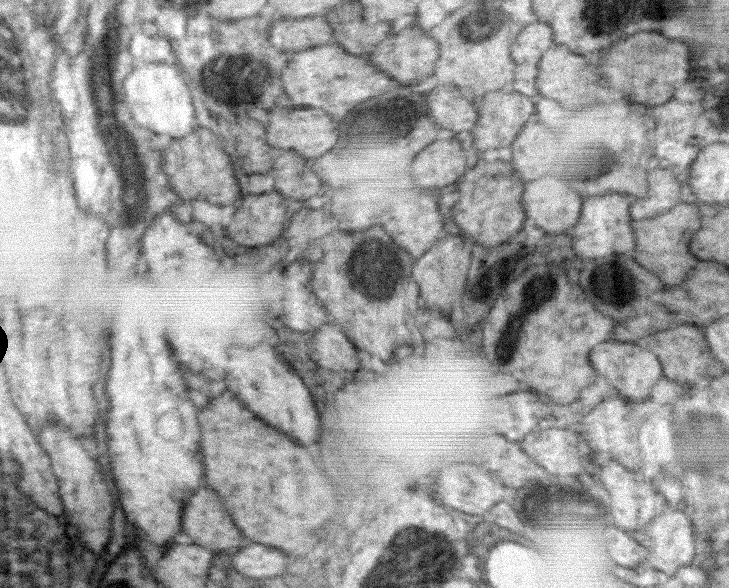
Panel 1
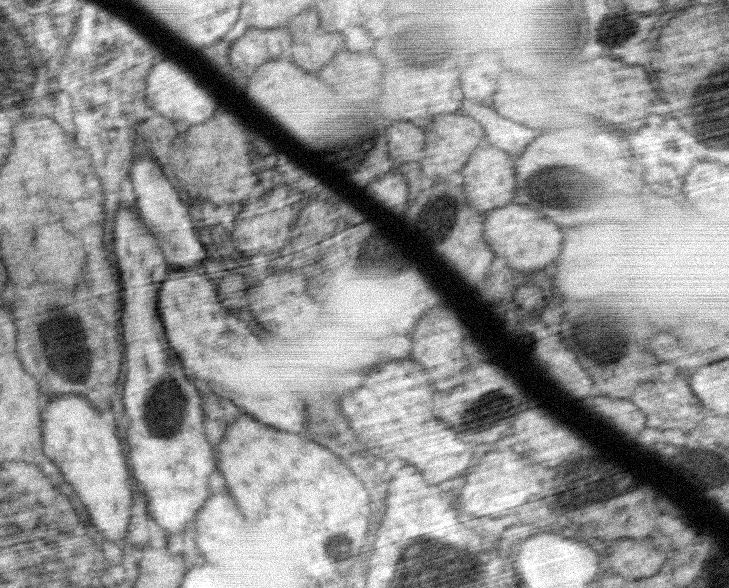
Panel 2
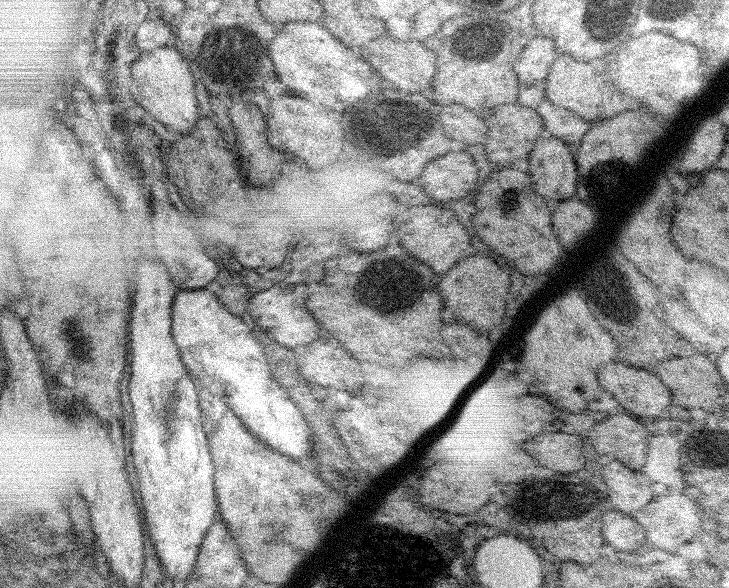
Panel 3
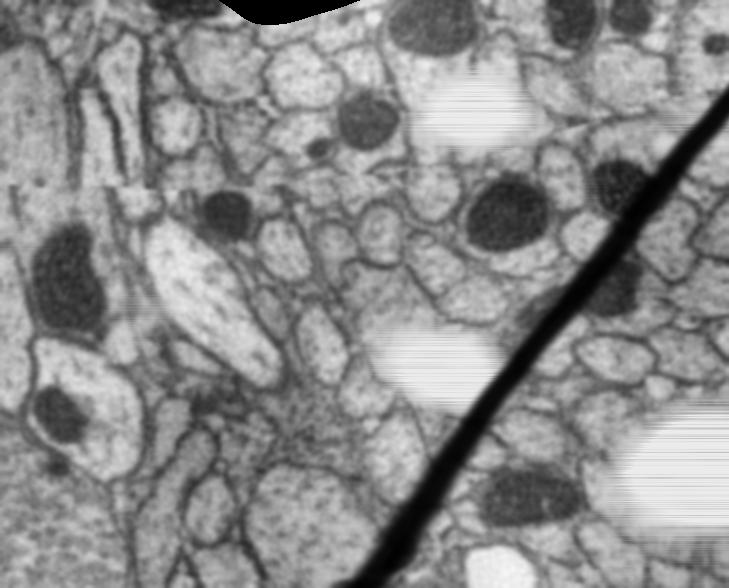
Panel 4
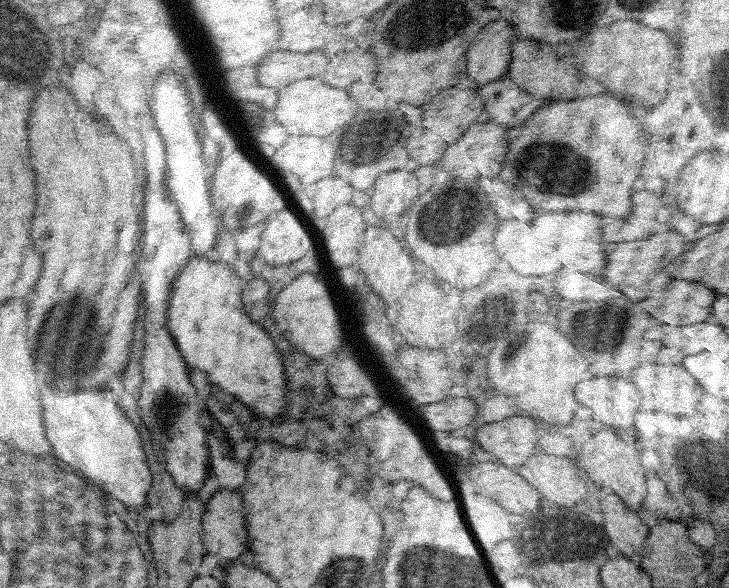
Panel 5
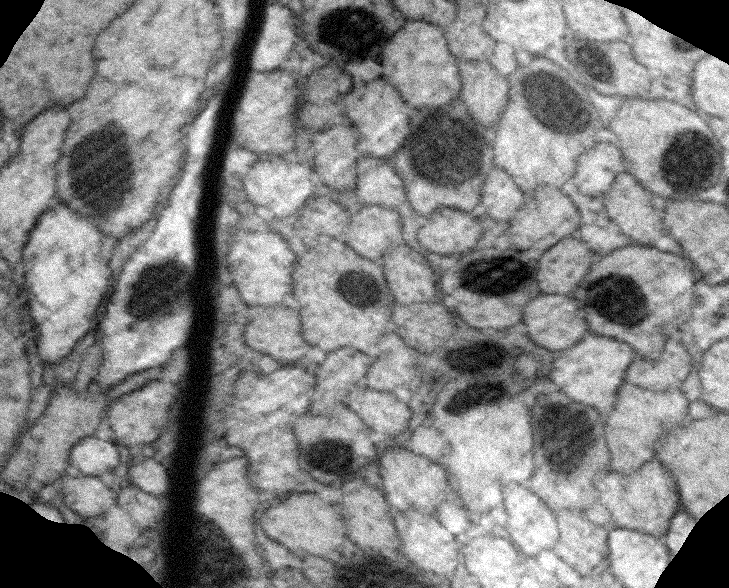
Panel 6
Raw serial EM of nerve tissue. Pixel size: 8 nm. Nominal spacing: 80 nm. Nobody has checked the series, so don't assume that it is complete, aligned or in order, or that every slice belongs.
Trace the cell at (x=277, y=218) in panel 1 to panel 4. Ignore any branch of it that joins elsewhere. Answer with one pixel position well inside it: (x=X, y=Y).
(x=284, y=249)

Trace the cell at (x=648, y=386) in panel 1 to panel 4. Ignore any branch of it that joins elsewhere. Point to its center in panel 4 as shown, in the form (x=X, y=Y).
(x=626, y=361)

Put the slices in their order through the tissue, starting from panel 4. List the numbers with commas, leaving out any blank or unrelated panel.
4, 5, 6, 2, 3, 1

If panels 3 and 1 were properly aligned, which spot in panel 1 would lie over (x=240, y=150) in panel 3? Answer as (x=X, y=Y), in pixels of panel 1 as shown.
(x=238, y=152)

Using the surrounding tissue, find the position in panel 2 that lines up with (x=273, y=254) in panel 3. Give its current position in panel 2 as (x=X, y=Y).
(x=272, y=234)

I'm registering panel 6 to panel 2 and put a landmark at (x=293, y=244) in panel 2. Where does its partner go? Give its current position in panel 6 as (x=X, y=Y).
(x=300, y=218)

